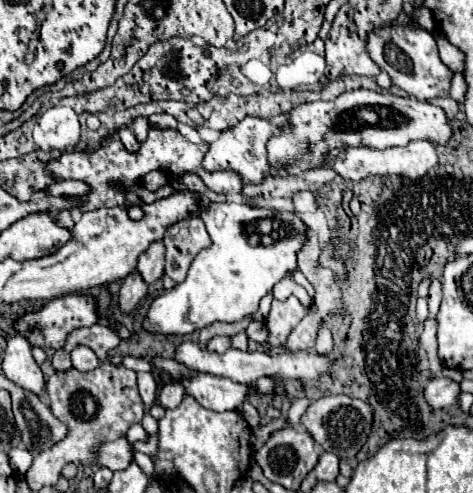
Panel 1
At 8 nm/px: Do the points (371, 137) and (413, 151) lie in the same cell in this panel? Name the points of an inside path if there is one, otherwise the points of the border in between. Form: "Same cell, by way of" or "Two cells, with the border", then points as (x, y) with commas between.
Two cells, with the border (323, 168), (329, 153), (333, 149), (364, 147), (387, 150), (388, 148), (405, 146), (412, 140), (429, 140), (435, 145)

